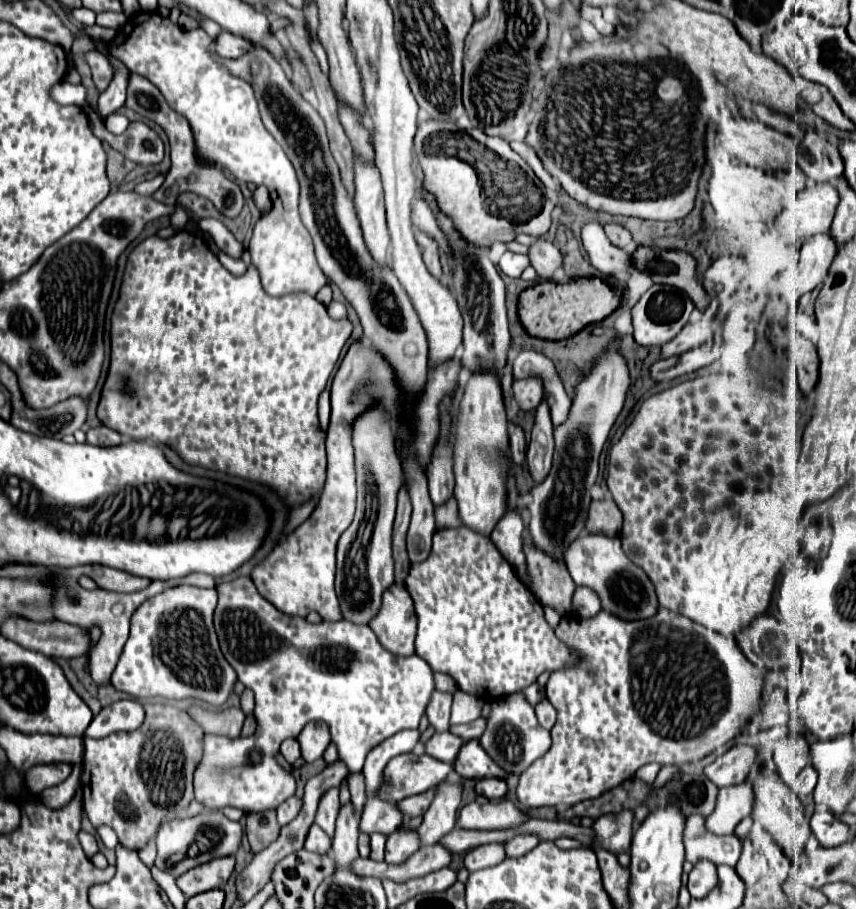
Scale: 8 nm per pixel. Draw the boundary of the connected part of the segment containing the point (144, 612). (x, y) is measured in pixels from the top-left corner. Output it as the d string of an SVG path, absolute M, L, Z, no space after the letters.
M175 586L143 602L131 618L131 634L111 674L111 686L135 698L201 698L221 708L237 676L219 650L213 628L215 606L217 592L197 586Z

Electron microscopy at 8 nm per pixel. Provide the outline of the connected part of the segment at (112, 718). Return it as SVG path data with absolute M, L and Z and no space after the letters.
M119 700L119 702L113 702L113 704L101 708L101 712L89 724L85 736L103 738L103 736L109 736L111 732L119 732L119 730L129 732L129 730L135 730L137 726L141 726L143 718L145 718L145 712L139 702Z

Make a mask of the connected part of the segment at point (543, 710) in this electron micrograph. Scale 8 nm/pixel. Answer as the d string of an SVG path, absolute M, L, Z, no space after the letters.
M543 698L543 700L535 706L535 714L537 714L537 720L539 720L539 724L541 724L543 728L547 728L547 730L553 728L553 724L555 724L555 710L553 710L553 706L551 706L549 700Z

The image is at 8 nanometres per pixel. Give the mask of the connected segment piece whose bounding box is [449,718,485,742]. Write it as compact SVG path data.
M479 718L475 722L463 724L463 726L451 726L449 730L451 730L451 734L457 734L465 742L467 740L473 740L473 738L479 738L483 734L483 730L485 730L485 718Z

